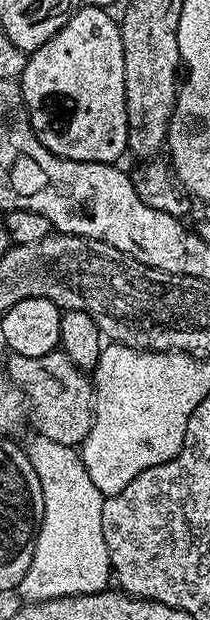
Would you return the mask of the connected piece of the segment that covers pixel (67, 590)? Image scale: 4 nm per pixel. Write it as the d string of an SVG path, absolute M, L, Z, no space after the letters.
M35 434L31 443L25 444L26 453L32 461L32 469L40 477L40 485L44 493L44 517L42 527L38 531L36 553L32 557L32 565L28 573L19 581L16 591L23 595L23 600L32 603L43 603L49 599L60 597L76 597L77 595L98 595L107 590L112 583L112 568L110 565L110 550L108 541L104 541L104 497L100 489L88 477L88 469L84 465L81 454L70 448L69 442L48 441L48 437Z

